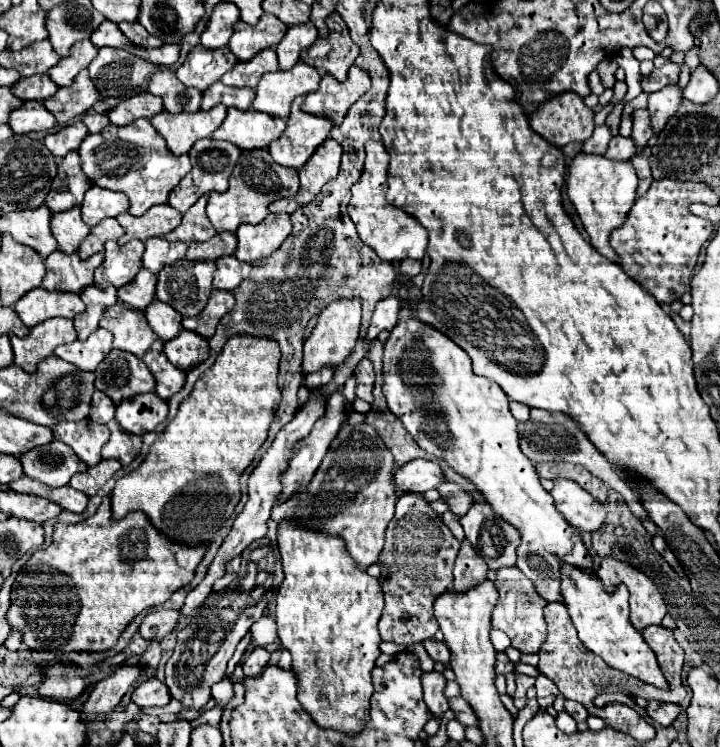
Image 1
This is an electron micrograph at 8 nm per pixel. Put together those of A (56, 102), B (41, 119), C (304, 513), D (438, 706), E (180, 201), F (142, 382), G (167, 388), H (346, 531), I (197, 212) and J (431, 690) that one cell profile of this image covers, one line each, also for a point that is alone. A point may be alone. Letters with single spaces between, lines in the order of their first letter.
A
B
C H
D J
E
F
G
I

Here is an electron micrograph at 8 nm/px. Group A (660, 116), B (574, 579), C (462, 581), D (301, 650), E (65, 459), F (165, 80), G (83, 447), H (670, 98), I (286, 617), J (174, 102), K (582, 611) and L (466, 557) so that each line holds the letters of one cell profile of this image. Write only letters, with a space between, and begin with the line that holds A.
A H
B K
C L
D I
E
F J
G

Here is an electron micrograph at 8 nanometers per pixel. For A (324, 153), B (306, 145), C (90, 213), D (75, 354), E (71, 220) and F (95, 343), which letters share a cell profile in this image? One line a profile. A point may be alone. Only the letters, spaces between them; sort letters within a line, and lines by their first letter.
A
B
C
D F
E

